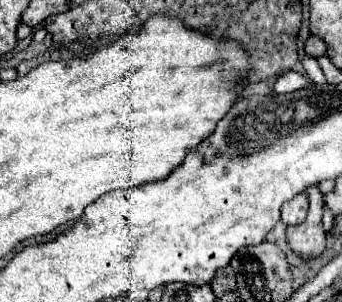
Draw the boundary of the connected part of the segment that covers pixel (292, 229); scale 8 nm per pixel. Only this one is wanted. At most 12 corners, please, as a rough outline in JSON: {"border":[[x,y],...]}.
{"border":[[308,188],[308,218],[286,228],[286,240],[302,260],[326,250],[324,196]]}

